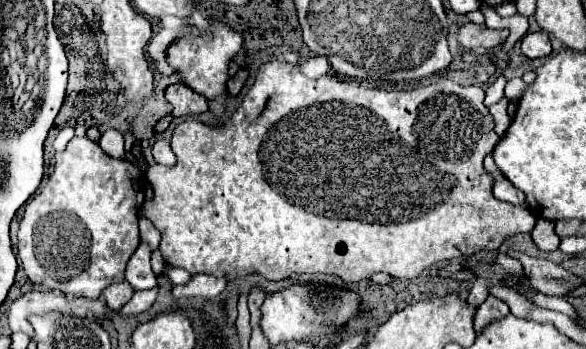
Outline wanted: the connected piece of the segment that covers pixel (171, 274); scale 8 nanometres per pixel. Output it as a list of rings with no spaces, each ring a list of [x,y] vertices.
[[[166,264],[163,273],[175,285],[185,284],[192,277],[186,270],[182,268],[172,267],[172,265],[168,265],[168,264]]]

